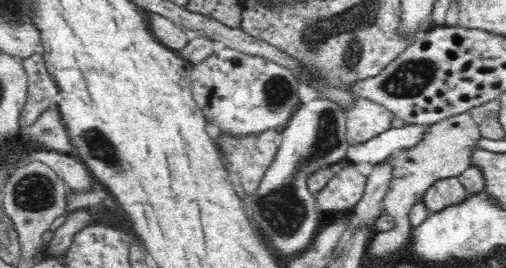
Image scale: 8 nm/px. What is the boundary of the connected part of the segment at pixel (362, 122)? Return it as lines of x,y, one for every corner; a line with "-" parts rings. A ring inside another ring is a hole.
358,98
354,101
352,107
348,110
348,122
346,126
346,135
349,145
358,145
366,143
369,139
380,135
392,128
391,121
395,118
384,106
378,103
372,103
369,99

